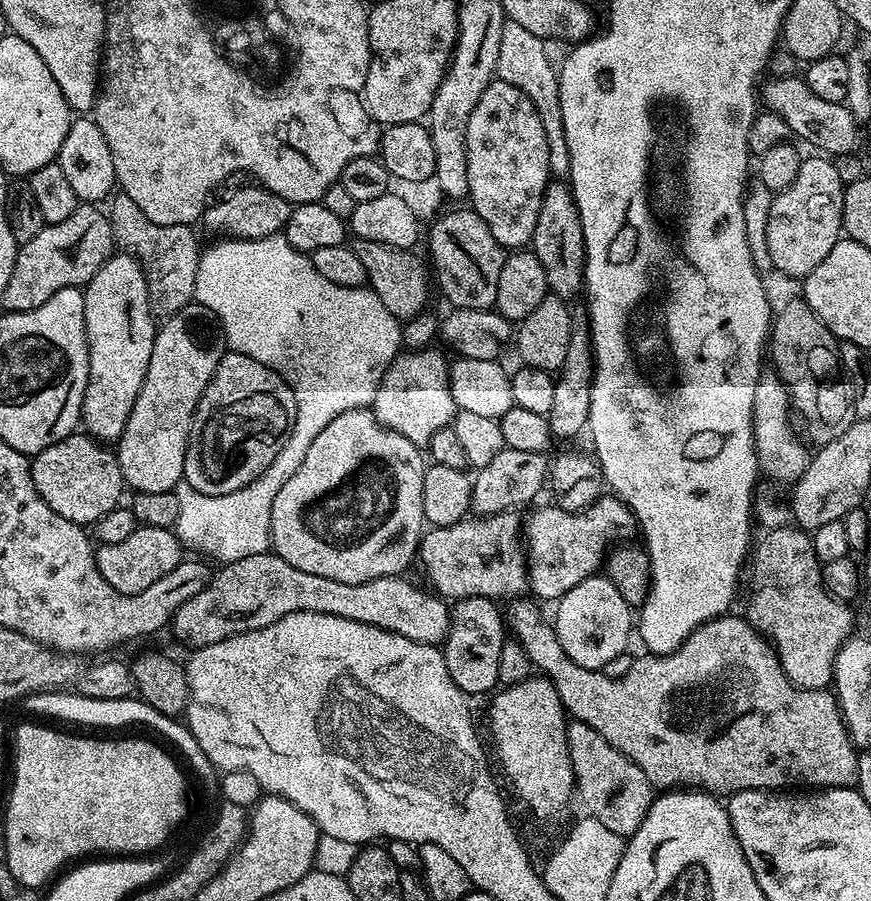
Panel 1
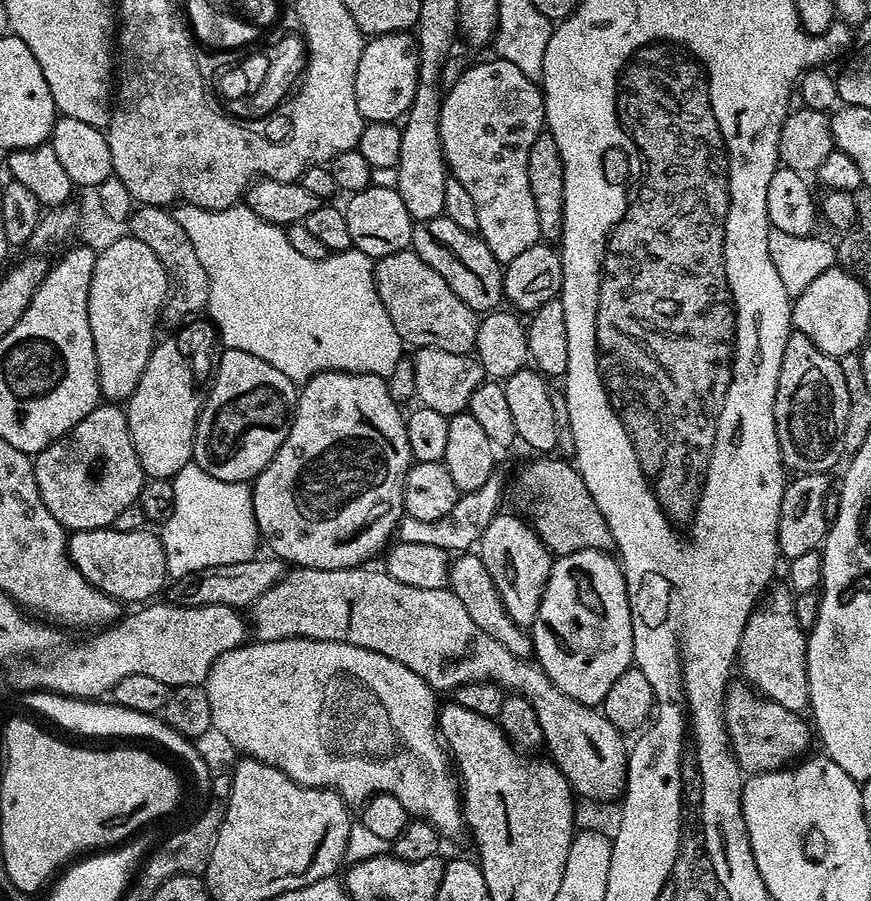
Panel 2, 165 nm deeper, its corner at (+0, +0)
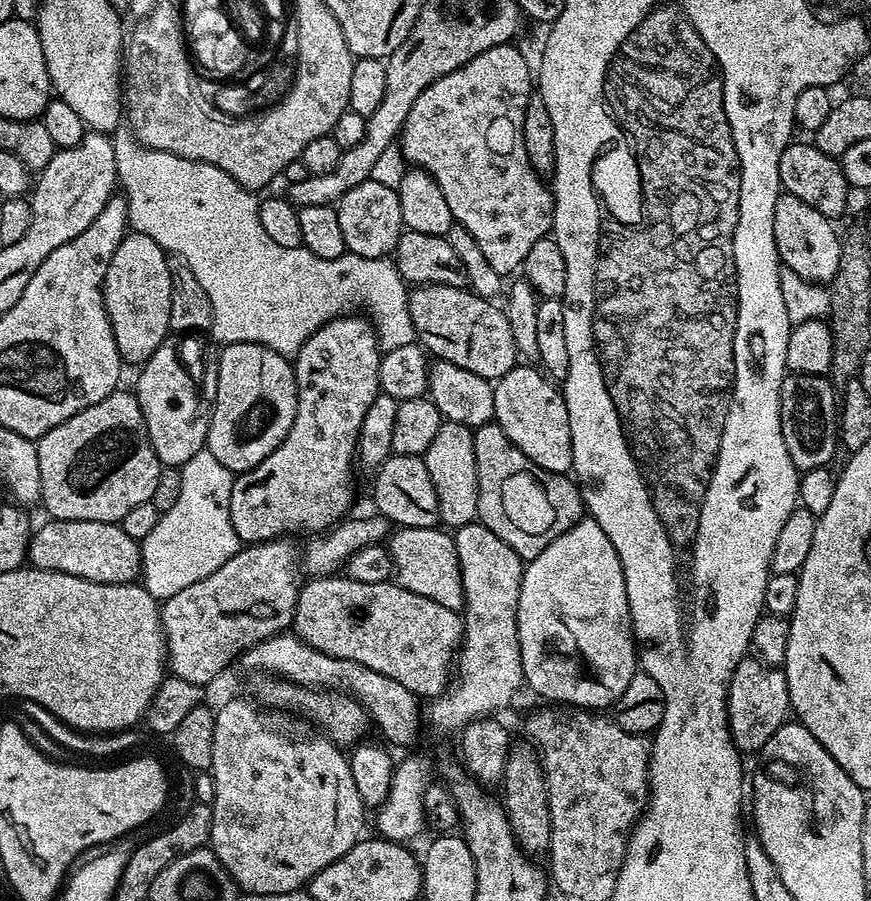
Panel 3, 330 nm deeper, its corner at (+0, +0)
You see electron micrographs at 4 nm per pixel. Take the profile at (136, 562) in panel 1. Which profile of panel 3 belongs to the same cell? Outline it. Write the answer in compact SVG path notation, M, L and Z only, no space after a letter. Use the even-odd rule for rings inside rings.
M49 519L48 524L44 524L40 529L31 533L28 542L27 559L30 561L31 567L41 568L42 570L50 570L51 572L61 572L62 574L70 574L74 578L86 578L90 582L102 582L103 584L130 584L133 583L141 575L140 570L140 544L134 538L130 538L130 534L126 534L126 530L122 530L119 524L107 524L106 522L86 522L85 520L54 520Z

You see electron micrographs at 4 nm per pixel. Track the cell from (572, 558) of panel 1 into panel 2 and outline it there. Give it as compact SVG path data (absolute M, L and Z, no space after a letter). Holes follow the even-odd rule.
M497 514L490 526L486 526L478 545L478 554L486 570L490 570L490 578L494 578L494 586L502 598L502 606L506 606L506 614L510 614L519 628L528 630L538 614L554 557L527 519L519 515L504 515Z

